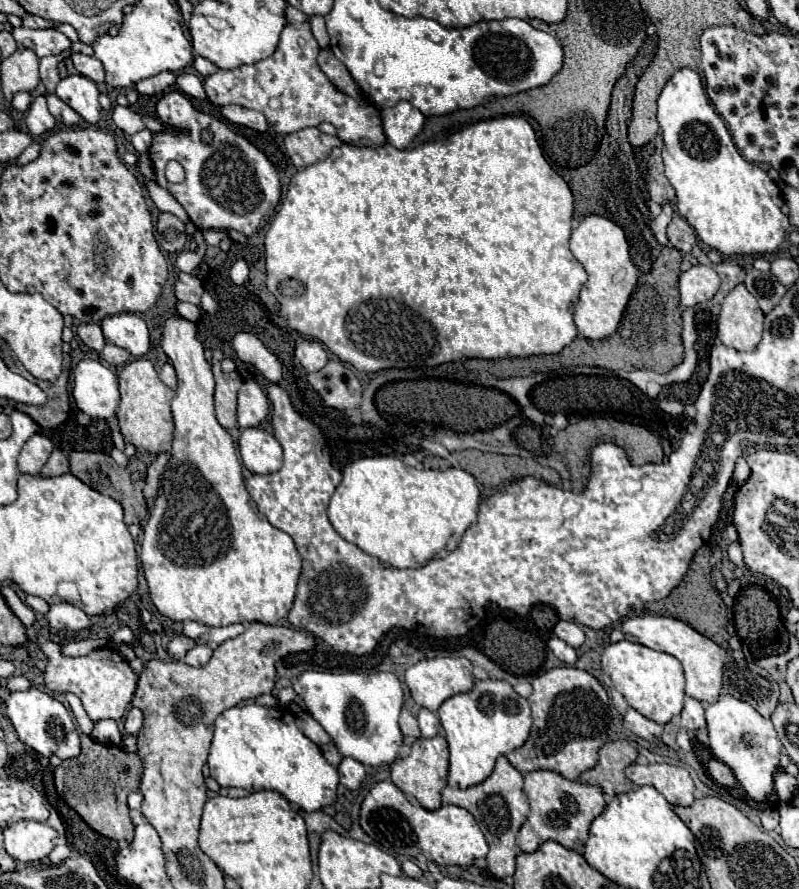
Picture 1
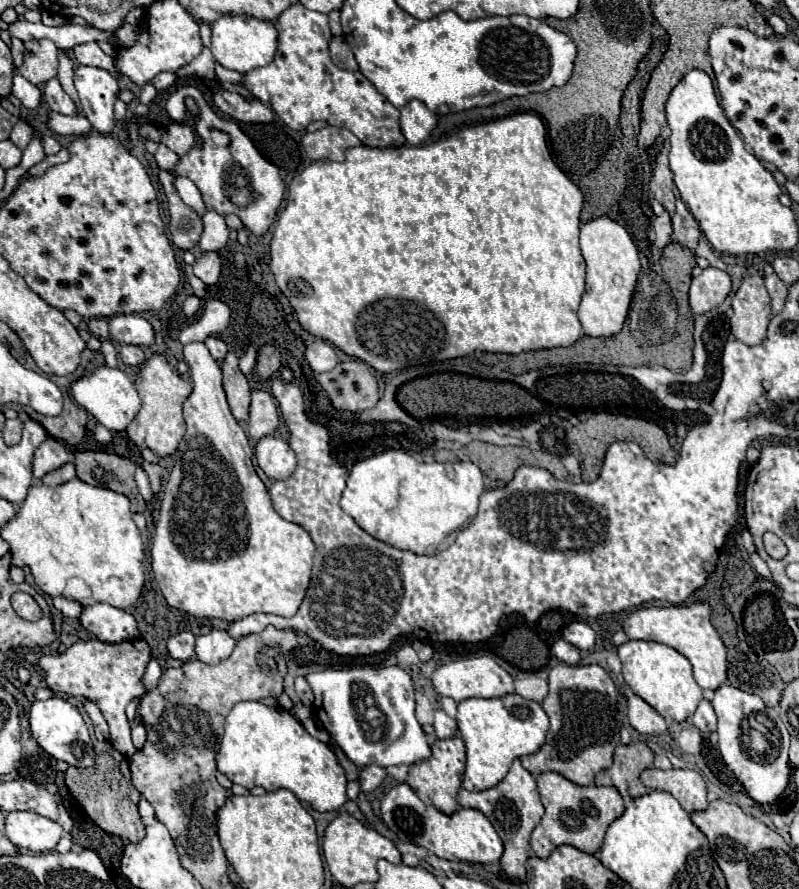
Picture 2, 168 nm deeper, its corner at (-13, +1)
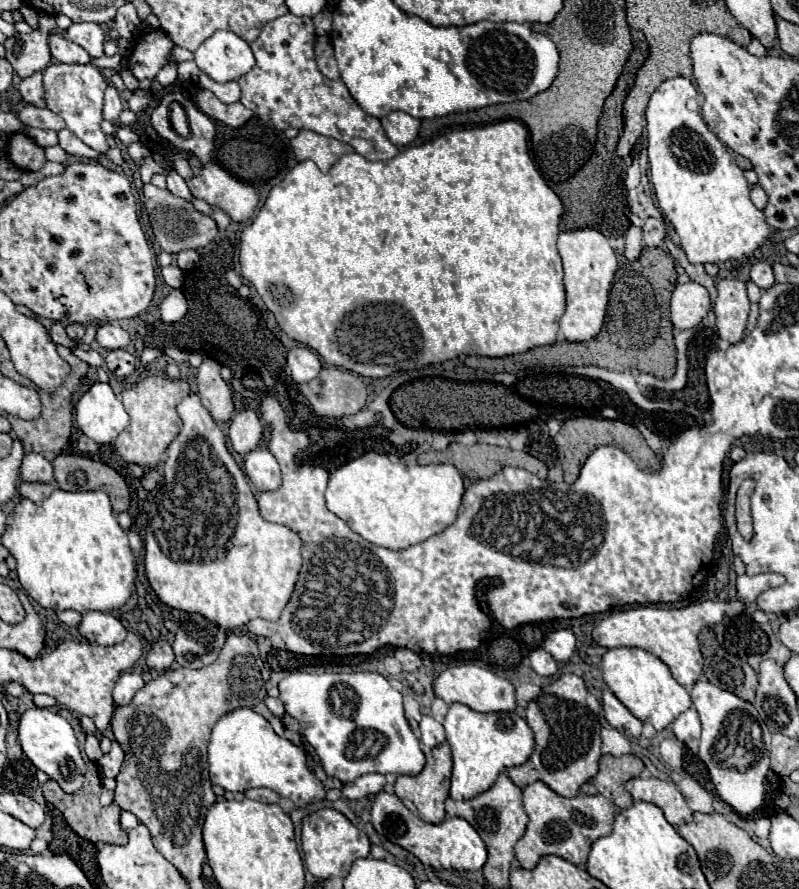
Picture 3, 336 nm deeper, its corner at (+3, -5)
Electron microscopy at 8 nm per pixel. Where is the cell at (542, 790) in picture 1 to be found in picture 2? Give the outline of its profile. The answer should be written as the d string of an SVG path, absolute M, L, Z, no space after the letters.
M544 772L538 776L538 790L546 814L534 828L530 846L538 858L548 858L550 852L562 844L570 844L582 852L596 854L602 846L606 828L624 812L624 802L614 786L578 786L566 780L562 774Z

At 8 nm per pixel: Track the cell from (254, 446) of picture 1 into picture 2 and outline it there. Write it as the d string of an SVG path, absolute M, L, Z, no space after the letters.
M264 436L258 440L254 452L258 466L270 480L288 480L296 470L296 454L282 438Z

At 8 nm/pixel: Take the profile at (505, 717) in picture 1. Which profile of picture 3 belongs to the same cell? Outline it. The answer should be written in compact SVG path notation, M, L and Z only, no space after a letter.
M452 704L444 728L454 760L449 790L449 796L454 800L466 800L486 792L502 770L524 764L534 748L534 732L518 712L482 714L464 704Z

